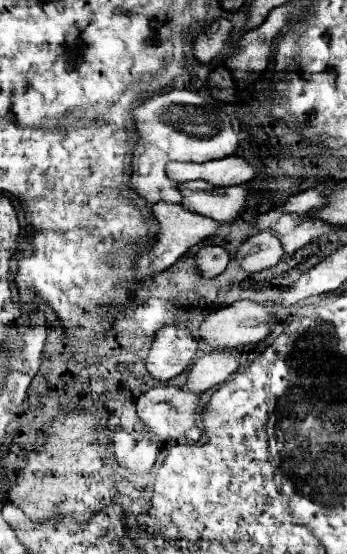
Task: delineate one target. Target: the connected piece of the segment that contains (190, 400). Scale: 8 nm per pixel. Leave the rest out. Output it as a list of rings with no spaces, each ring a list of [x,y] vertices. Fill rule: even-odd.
[[[156,386],[150,388],[146,394],[142,394],[138,398],[136,404],[136,414],[140,418],[140,422],[144,424],[146,430],[154,432],[162,442],[168,440],[182,440],[182,442],[198,442],[202,436],[202,428],[198,426],[198,396],[188,392],[186,388],[178,388],[178,386]]]

